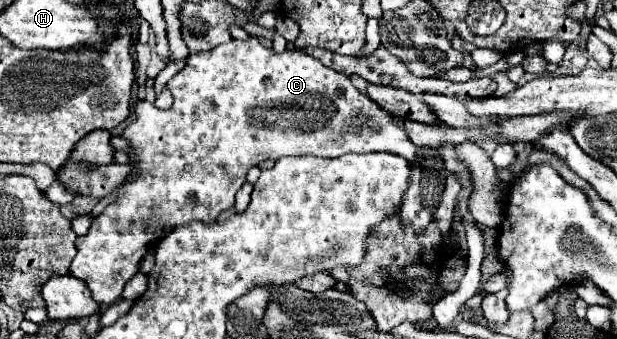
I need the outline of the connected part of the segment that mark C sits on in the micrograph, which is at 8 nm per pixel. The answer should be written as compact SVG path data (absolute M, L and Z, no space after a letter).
M249 37L247 41L231 41L231 43L225 43L225 45L217 45L215 49L207 51L207 53L191 53L187 57L187 63L185 67L169 79L167 83L167 89L171 91L173 95L173 107L169 111L161 111L157 109L153 103L149 101L139 101L137 103L137 119L123 131L123 137L129 139L131 147L135 149L135 161L131 161L131 175L125 179L125 183L119 187L119 199L109 205L101 215L97 215L87 231L87 235L83 237L77 237L77 255L71 263L71 273L79 279L83 279L87 283L87 287L91 289L91 295L93 299L99 303L99 305L111 305L115 303L119 297L121 297L121 291L125 287L131 277L139 271L139 263L141 263L145 253L149 251L149 247L153 245L153 241L157 239L157 233L159 235L165 235L165 231L171 231L173 227L177 225L187 225L191 221L203 221L203 223L213 223L221 211L233 207L235 203L235 193L241 189L241 185L245 183L245 175L251 167L259 165L261 161L277 161L281 157L287 157L287 155L317 155L317 157L341 157L345 153L369 153L369 151L391 151L391 153L399 153L401 157L405 157L409 163L415 161L415 155L417 155L417 147L409 141L409 137L405 135L403 129L395 127L395 123L391 123L391 115L381 109L375 101L371 101L367 95L359 93L353 83L349 81L349 77L325 67L317 57L313 55L307 55L305 51L299 51L299 49L285 49L283 53L275 53L273 49L267 49L263 47L257 37Z

